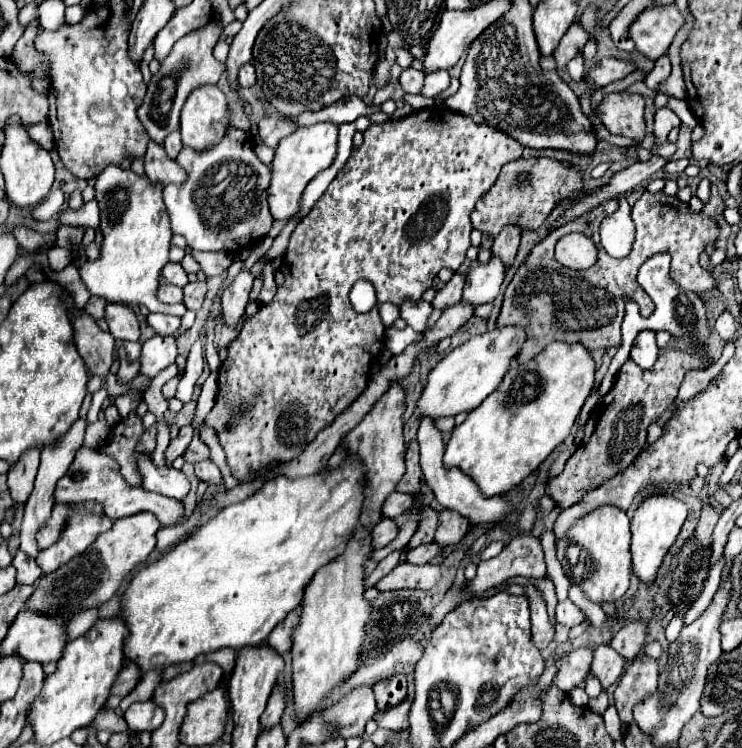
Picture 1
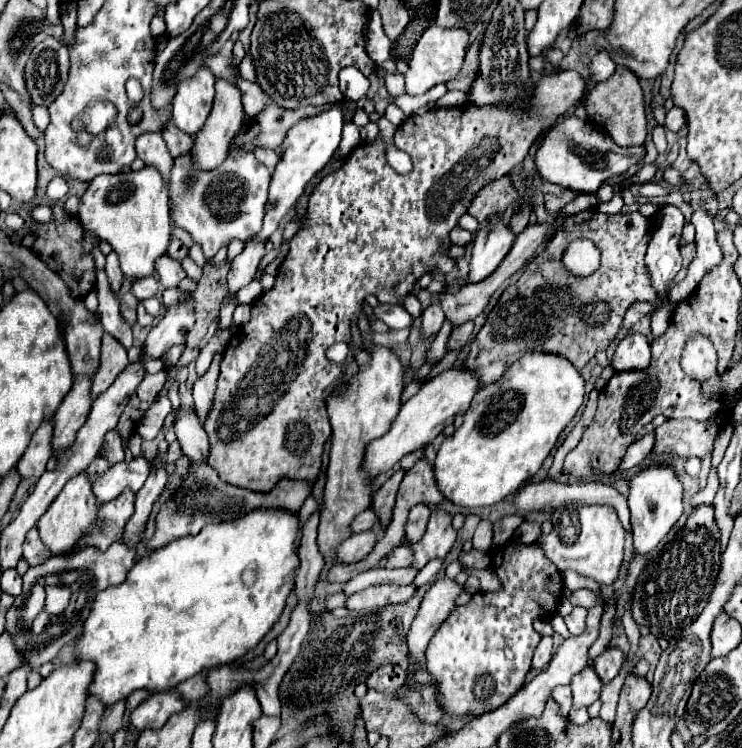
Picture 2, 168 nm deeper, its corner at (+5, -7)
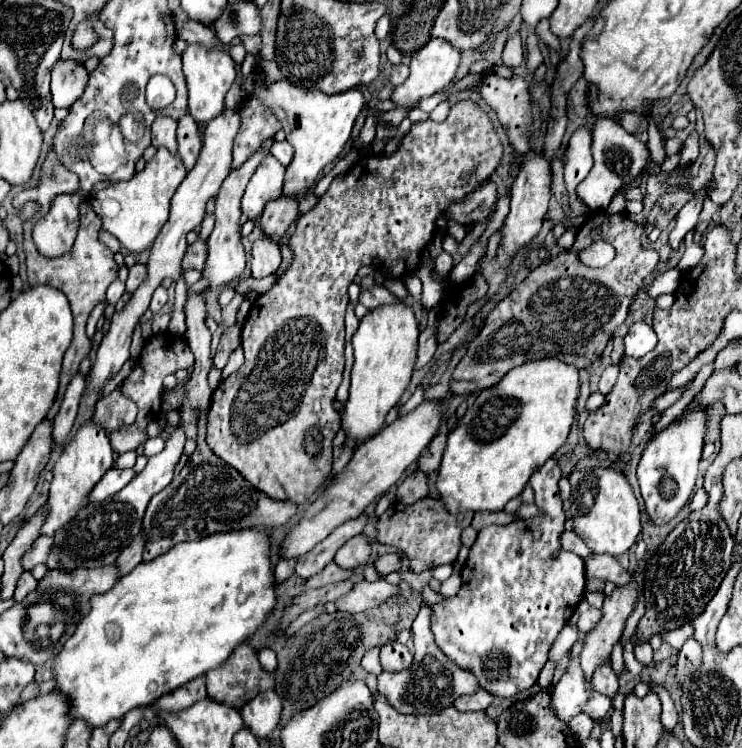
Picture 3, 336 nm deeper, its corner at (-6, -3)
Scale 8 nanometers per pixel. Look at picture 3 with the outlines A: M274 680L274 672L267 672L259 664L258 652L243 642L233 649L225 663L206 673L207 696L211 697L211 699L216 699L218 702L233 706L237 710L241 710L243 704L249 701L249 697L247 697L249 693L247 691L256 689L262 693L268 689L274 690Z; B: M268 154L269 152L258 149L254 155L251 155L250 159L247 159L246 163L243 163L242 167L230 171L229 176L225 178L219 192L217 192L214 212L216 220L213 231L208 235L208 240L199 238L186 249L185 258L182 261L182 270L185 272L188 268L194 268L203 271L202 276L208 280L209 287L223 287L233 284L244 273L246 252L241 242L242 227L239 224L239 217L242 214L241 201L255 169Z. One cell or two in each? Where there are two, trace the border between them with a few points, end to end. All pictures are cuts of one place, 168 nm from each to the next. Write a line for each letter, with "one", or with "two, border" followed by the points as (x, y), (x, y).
A: one
B: two, border (207, 240), (207, 256), (204, 270)

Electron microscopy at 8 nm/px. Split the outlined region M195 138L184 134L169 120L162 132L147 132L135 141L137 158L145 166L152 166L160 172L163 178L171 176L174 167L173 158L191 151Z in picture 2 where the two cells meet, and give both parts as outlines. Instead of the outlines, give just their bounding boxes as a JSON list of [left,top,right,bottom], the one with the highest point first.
[[161,120,195,158],[135,132,174,178]]

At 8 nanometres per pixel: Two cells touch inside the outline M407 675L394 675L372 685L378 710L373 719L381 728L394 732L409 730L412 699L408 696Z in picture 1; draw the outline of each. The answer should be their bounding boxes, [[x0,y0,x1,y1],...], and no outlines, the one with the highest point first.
[[372,675,408,711],[373,696,412,732]]

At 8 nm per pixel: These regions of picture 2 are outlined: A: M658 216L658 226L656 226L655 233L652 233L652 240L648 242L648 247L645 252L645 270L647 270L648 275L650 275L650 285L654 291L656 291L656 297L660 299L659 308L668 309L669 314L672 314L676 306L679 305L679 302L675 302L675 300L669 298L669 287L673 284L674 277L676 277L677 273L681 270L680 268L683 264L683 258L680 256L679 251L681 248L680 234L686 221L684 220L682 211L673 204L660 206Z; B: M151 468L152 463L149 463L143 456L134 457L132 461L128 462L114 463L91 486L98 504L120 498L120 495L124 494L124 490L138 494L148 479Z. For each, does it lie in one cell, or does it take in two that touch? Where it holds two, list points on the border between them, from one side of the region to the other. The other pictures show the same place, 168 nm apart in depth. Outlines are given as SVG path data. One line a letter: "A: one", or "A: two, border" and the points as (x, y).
A: one
B: one

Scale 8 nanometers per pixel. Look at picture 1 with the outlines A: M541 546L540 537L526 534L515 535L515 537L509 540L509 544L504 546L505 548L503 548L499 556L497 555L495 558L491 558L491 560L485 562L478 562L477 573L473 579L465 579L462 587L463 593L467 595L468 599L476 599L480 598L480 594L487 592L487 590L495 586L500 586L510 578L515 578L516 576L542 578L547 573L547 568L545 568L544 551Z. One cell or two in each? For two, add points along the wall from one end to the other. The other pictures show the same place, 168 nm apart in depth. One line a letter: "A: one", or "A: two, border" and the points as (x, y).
A: one

